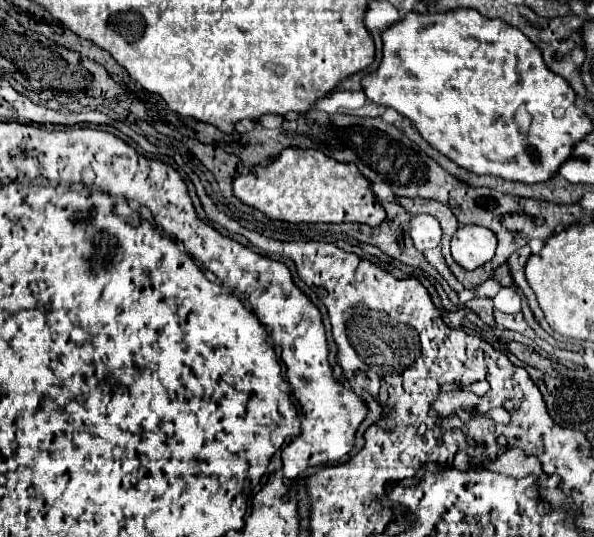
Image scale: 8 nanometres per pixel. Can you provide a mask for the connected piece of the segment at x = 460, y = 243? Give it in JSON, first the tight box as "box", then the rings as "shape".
{"box":[451,226,495,270],"shape":[[[461,226],[451,238],[453,260],[465,270],[475,270],[491,262],[491,258],[495,256],[495,248],[495,234],[483,226]]]}

